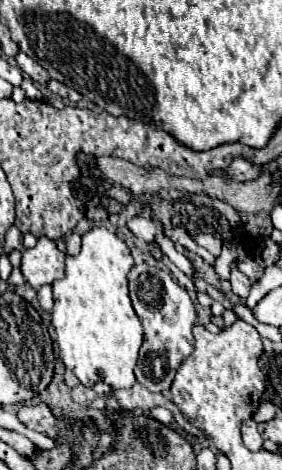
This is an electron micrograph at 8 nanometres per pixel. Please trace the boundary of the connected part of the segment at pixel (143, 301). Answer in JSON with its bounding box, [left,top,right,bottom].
[128,263,198,393]

